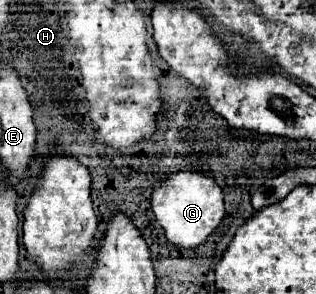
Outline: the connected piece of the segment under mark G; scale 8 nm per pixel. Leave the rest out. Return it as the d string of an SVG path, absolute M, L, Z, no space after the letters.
M175 171L167 179L153 183L151 207L167 233L167 239L177 243L183 249L195 249L215 231L221 223L223 211L223 191L221 187L207 175L199 171Z

